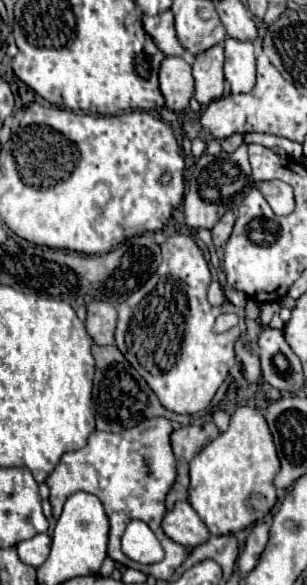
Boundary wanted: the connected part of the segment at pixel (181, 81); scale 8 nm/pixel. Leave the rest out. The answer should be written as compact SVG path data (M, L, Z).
M164 58L160 64L160 90L166 98L166 108L182 112L188 108L190 98L194 96L192 68L184 58Z

